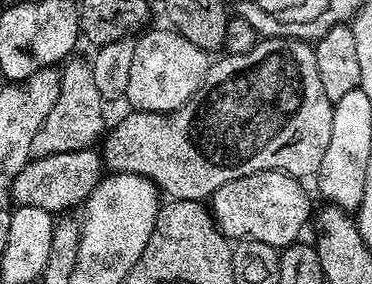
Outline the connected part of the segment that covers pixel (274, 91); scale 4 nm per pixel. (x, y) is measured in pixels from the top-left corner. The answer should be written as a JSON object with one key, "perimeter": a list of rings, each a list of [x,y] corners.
{"perimeter":[[[273,36],[263,38],[253,46],[248,53],[224,55],[224,60],[219,60],[210,65],[201,82],[201,86],[176,112],[136,112],[128,111],[128,116],[123,116],[115,125],[110,125],[109,131],[101,140],[101,155],[104,169],[112,173],[128,172],[149,178],[159,189],[164,197],[173,200],[198,200],[206,201],[225,182],[233,182],[233,178],[248,176],[254,172],[284,172],[287,176],[302,178],[314,177],[321,166],[321,158],[325,158],[325,150],[329,147],[329,133],[333,131],[333,101],[325,98],[325,89],[321,87],[321,78],[317,74],[317,58],[315,49],[306,40],[291,40],[288,36]]]}

